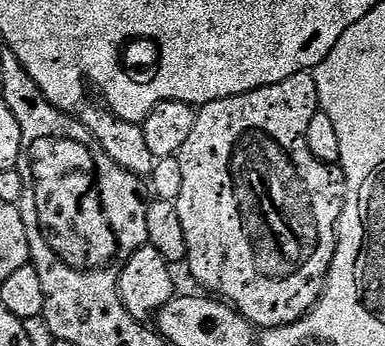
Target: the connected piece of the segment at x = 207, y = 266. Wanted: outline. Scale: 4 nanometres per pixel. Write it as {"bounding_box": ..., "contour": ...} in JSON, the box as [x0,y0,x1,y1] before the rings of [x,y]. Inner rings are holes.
{"bounding_box":[175,71,344,329],"contour":[[[311,71],[294,73],[294,77],[286,77],[286,81],[278,81],[278,85],[270,85],[262,89],[254,89],[250,93],[242,93],[234,97],[219,99],[207,103],[196,112],[194,130],[186,145],[182,145],[179,161],[182,165],[182,193],[175,199],[178,218],[182,221],[182,233],[186,233],[186,249],[188,257],[186,268],[205,287],[205,292],[219,297],[241,311],[252,323],[253,328],[267,329],[270,327],[285,327],[296,323],[308,314],[324,294],[324,281],[328,278],[328,270],[332,267],[332,258],[336,252],[336,232],[340,215],[344,211],[344,171],[339,165],[320,163],[314,153],[310,153],[310,145],[306,145],[306,129],[316,116],[320,102],[318,101],[318,85]]]}

